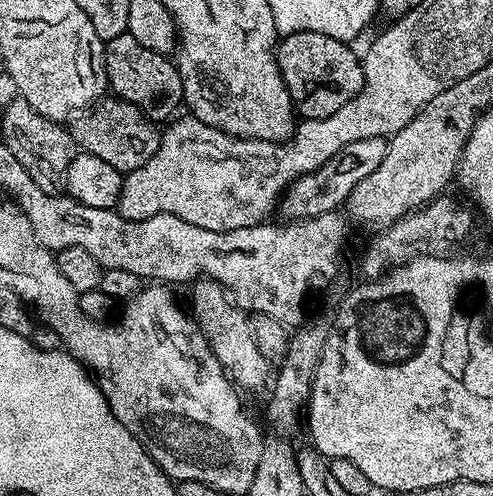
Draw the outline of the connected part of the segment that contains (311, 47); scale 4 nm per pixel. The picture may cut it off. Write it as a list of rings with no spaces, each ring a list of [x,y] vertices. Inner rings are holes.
[[[294,32],[283,36],[277,44],[277,59],[281,78],[291,95],[291,101],[295,104],[296,113],[305,120],[320,120],[329,118],[329,114],[337,114],[345,102],[357,98],[357,94],[363,85],[363,61],[360,53],[354,52],[352,45],[346,40],[329,38],[325,34],[316,32]]]

